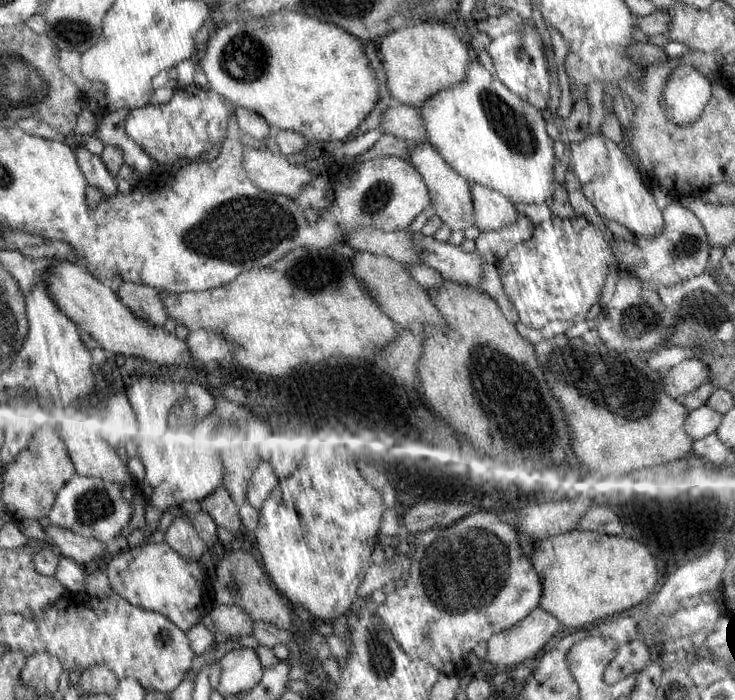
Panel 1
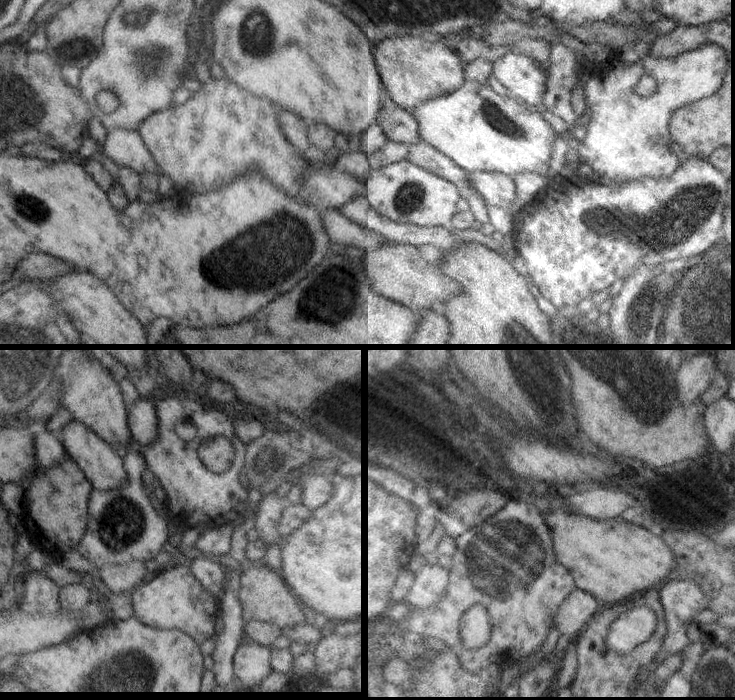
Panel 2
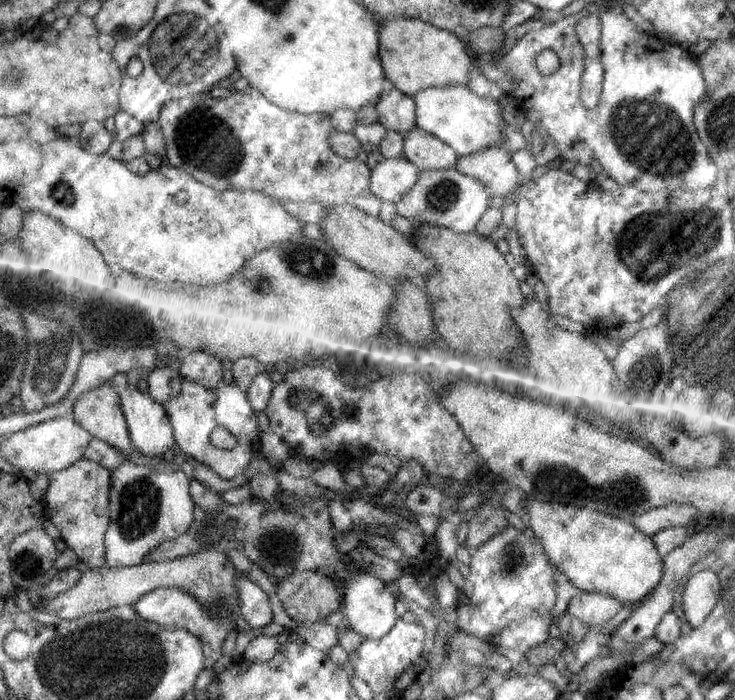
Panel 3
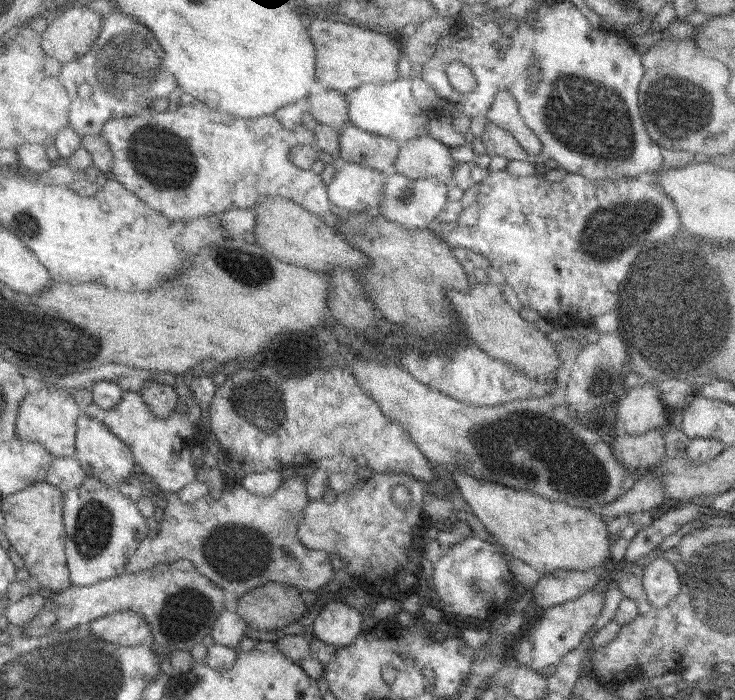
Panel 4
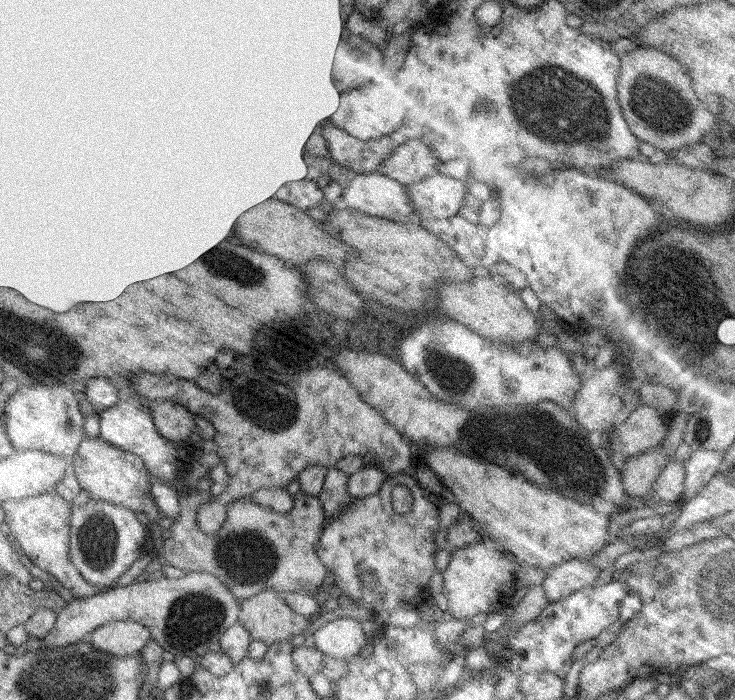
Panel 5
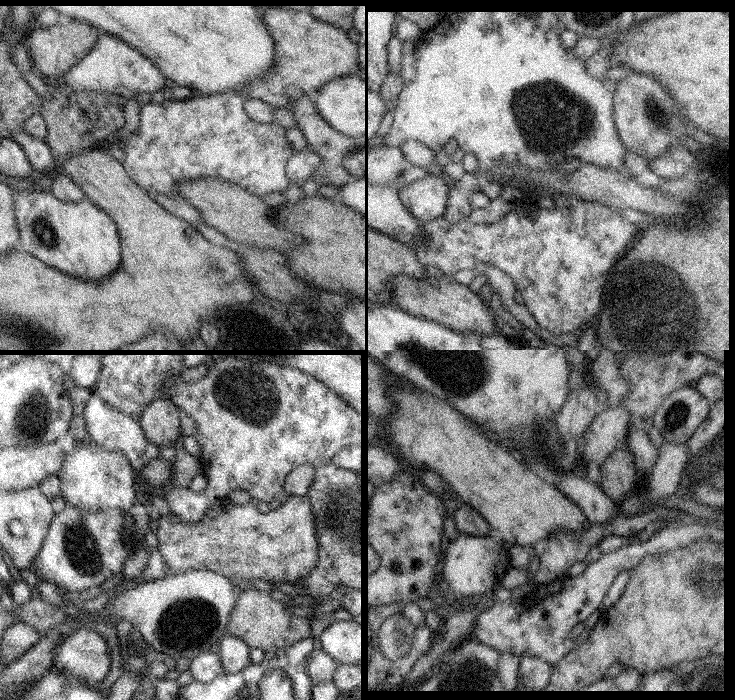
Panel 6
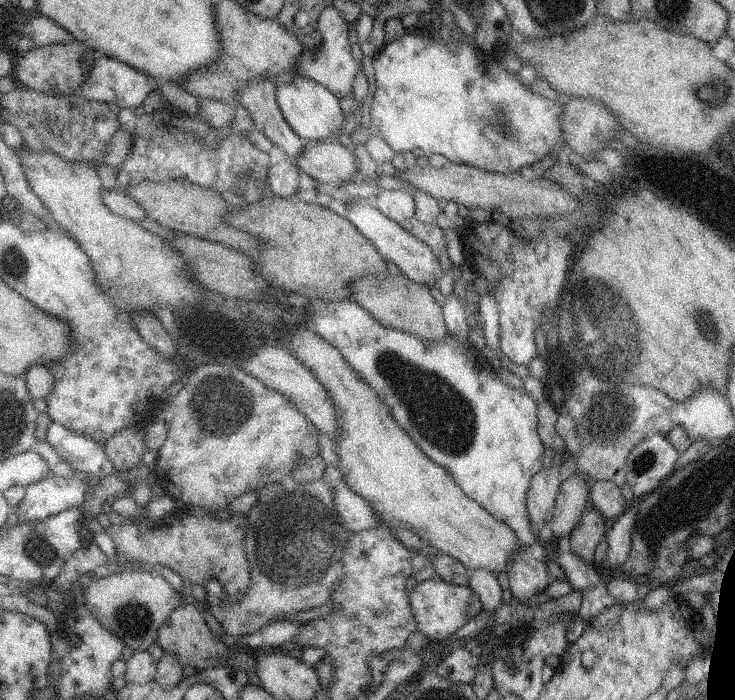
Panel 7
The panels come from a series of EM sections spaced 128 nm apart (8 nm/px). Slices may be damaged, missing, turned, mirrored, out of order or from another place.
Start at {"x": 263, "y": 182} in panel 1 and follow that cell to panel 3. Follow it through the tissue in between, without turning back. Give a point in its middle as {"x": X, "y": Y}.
{"x": 392, "y": 179}

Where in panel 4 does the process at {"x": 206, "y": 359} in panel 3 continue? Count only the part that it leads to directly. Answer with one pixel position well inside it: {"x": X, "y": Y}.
{"x": 162, "y": 398}

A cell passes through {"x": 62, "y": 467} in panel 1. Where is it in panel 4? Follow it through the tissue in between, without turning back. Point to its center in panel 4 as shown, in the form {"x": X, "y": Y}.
{"x": 34, "y": 519}

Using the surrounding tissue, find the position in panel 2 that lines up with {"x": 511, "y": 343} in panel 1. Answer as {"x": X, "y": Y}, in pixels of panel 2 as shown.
{"x": 542, "y": 324}

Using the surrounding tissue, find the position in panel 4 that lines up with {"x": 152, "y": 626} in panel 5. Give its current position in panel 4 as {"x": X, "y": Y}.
{"x": 145, "y": 622}

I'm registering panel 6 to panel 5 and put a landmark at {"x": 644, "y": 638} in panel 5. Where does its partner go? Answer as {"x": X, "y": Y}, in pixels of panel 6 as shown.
{"x": 620, "y": 632}

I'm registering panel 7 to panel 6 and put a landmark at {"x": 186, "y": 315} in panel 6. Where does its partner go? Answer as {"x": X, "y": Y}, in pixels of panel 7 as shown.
{"x": 156, "y": 331}

